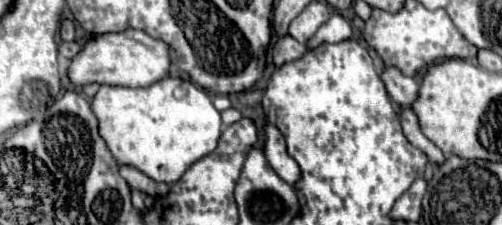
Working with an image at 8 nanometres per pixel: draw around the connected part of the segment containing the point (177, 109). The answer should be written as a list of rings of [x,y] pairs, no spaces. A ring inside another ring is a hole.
[[[165,77],[149,87],[131,89],[131,87],[111,87],[101,85],[91,101],[93,113],[99,121],[101,137],[105,139],[111,155],[121,165],[129,165],[151,177],[159,183],[175,183],[189,169],[191,163],[211,153],[217,147],[217,139],[221,135],[221,115],[213,107],[209,93],[201,87],[191,85],[179,77]]]

